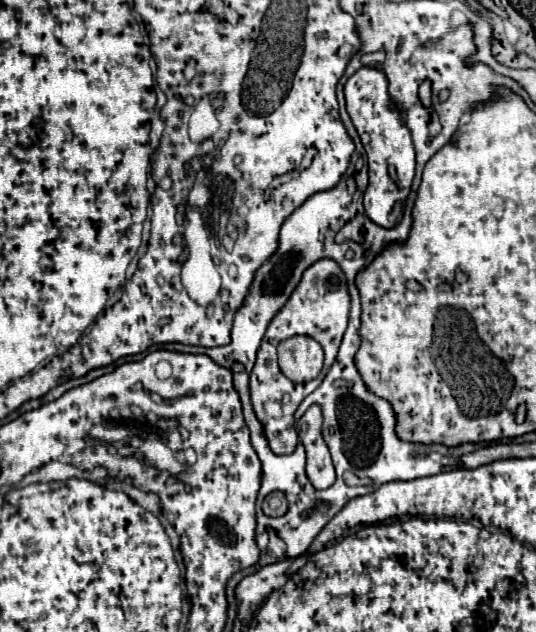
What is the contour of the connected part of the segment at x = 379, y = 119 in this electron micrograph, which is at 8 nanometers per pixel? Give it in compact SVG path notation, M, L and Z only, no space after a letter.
M368 66L356 70L344 84L344 96L346 110L360 134L368 156L370 184L364 192L364 212L374 224L380 224L382 228L394 228L402 220L404 202L414 178L416 160L410 130L400 120L400 112L392 108L392 100L388 96L388 80L380 70Z

